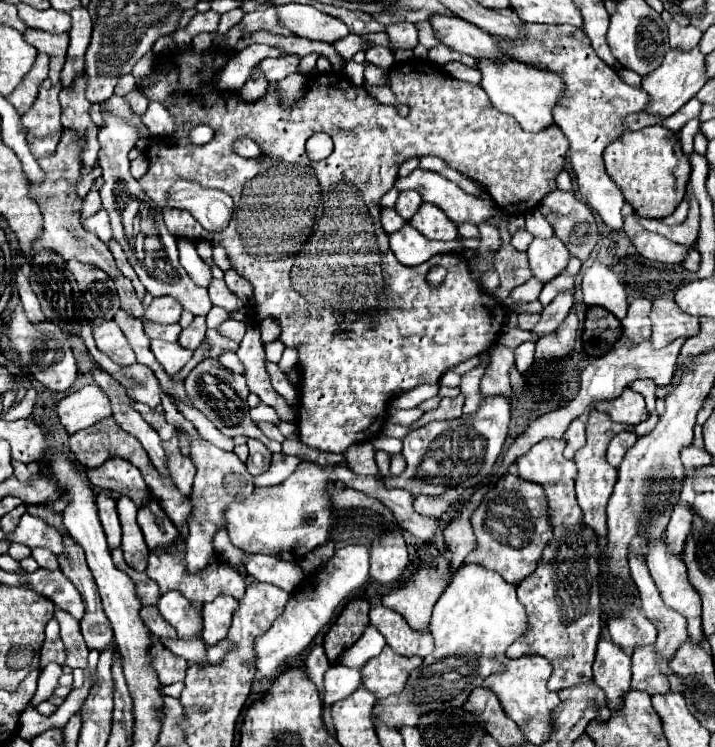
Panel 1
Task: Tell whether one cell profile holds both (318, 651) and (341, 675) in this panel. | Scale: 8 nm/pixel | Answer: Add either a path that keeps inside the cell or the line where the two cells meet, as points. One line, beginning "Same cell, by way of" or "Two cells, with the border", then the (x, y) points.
Two cells, with the border (322, 695), (324, 694), (324, 675), (325, 672), (329, 669), (329, 666), (332, 665)

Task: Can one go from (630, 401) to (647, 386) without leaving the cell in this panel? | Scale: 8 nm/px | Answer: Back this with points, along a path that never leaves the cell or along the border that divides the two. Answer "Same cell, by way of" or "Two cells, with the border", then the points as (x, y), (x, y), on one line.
Two cells, with the border (630, 387), (635, 392), (641, 394), (641, 396), (645, 399), (647, 410), (651, 413)

